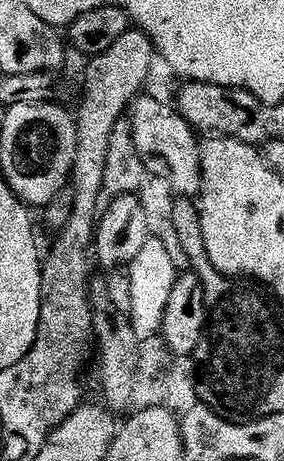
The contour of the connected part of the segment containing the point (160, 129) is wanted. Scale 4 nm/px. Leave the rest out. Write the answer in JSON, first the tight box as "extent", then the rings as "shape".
{"extent":[127,93,201,197],"shape":[[[150,93],[133,100],[127,118],[146,172],[157,179],[166,179],[169,187],[181,197],[197,197],[201,193],[201,143],[198,132],[183,118],[172,102],[164,103]]]}

